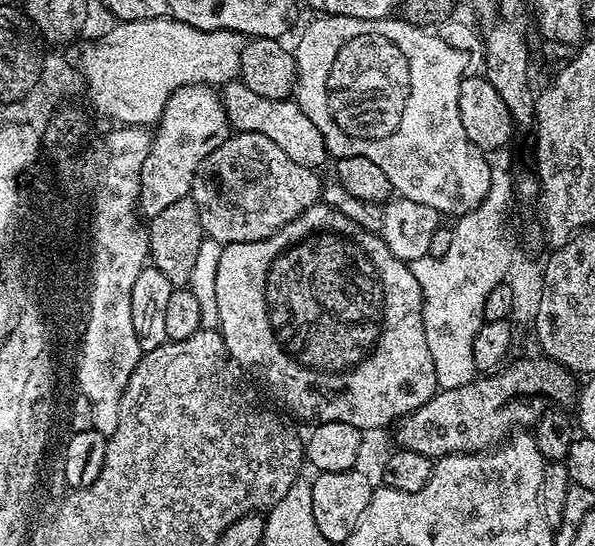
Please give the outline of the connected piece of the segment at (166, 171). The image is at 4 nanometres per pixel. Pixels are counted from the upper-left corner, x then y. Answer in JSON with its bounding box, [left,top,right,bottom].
[138,85,232,219]

